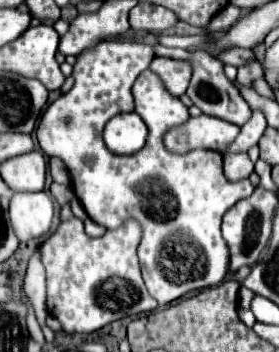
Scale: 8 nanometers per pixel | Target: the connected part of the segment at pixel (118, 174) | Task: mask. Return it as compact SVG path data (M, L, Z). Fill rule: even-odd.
M104 40L104 42L96 44L94 48L84 50L82 54L78 54L78 60L76 60L74 72L72 72L72 76L74 76L74 80L76 80L74 86L72 86L72 90L70 90L68 94L62 94L58 100L54 100L54 102L46 108L46 112L42 114L42 120L40 120L40 126L38 126L36 136L38 136L38 144L40 144L42 152L46 152L48 156L54 154L54 156L58 156L58 158L64 160L66 168L68 168L70 174L72 174L72 186L74 186L74 190L76 190L76 196L80 198L86 214L88 214L94 222L102 224L102 218L130 218L130 216L132 216L132 218L138 218L138 222L142 224L142 242L140 242L140 246L138 246L138 258L140 258L142 278L144 278L144 282L146 282L148 292L158 300L158 304L160 304L160 306L166 306L166 304L170 304L172 300L178 300L180 296L184 296L184 294L192 292L192 290L202 290L202 288L208 288L208 286L214 286L214 284L222 282L222 278L224 278L226 272L228 272L228 270L226 270L226 266L228 266L228 250L226 250L226 242L224 242L224 238L222 238L222 234L220 234L222 216L224 216L238 200L248 198L248 196L254 192L254 186L250 184L250 180L240 180L240 182L230 182L230 180L226 180L224 174L222 174L222 154L220 154L220 152L192 150L192 152L186 152L186 154L174 154L174 152L166 150L166 146L164 146L164 134L166 134L170 128L188 122L190 114L188 114L188 108L180 102L180 98L174 98L174 96L162 86L162 82L158 82L160 78L158 78L154 72L146 70L148 64L152 62L152 58L154 58L154 54L152 54L152 50L150 50L150 44L144 44L144 42L120 42L120 40ZM134 103L135 112L138 112L138 114L142 116L142 120L144 120L146 126L148 126L148 142L146 142L146 146L144 146L142 150L138 150L138 154L116 156L116 154L112 154L110 150L106 150L106 144L102 142L102 130L104 130L110 118L114 118L114 116L118 116L118 114L124 114L124 112L132 112L132 110L134 110Z

